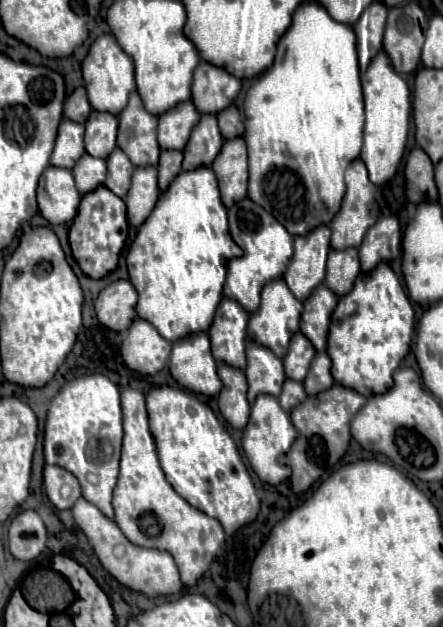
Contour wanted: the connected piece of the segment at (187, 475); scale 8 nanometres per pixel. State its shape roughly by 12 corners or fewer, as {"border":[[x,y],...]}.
{"border":[[147,393],[161,469],[227,535],[261,501],[195,393]]}

